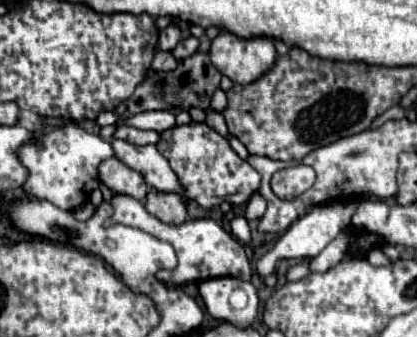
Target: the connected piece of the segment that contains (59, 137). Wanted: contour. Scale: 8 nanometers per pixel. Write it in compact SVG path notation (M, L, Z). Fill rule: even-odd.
M78 124L62 126L54 132L44 134L40 142L28 144L20 150L20 160L30 170L24 192L36 198L50 200L54 206L72 212L90 198L90 192L94 188L98 188L98 164L110 156L114 156L110 142L82 130Z

